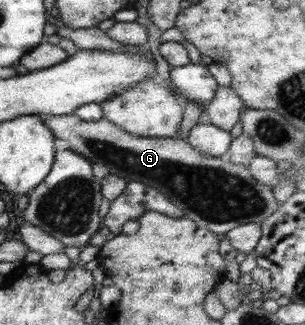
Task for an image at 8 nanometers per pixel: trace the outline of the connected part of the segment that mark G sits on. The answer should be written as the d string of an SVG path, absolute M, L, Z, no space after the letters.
M76 115L42 117L43 124L49 128L53 138L69 143L69 150L84 157L90 164L101 164L107 168L111 175L122 177L126 182L138 181L158 190L168 197L168 201L178 207L183 213L182 217L193 221L203 229L213 234L225 235L231 229L243 224L260 224L270 217L280 206L273 198L272 189L253 179L246 166L233 164L226 157L209 157L189 145L186 140L179 137L139 137L124 132L122 128L101 118L97 121L83 121Z

